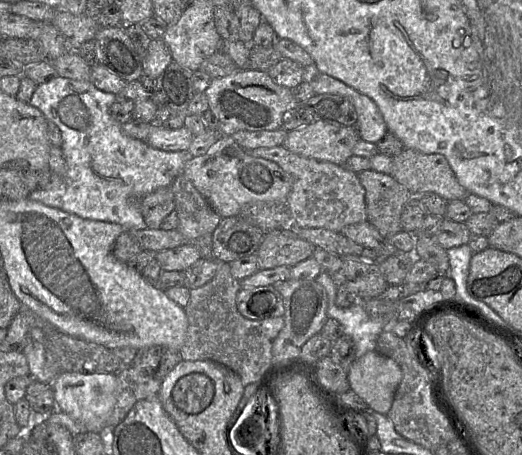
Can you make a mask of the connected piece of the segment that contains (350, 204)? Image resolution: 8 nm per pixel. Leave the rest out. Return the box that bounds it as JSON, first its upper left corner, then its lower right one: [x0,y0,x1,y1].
[248,145,367,233]

